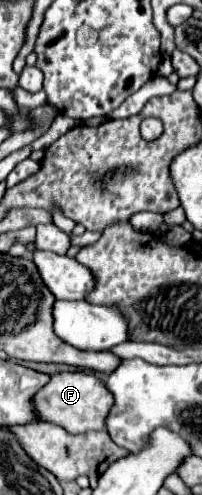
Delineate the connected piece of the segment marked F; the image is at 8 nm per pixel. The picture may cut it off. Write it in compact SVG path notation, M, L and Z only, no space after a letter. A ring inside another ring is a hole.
M62 371L50 377L50 381L32 397L34 415L40 421L54 423L68 433L86 433L86 431L100 431L104 429L104 417L112 407L112 393L104 387L104 383L92 375L82 371Z

